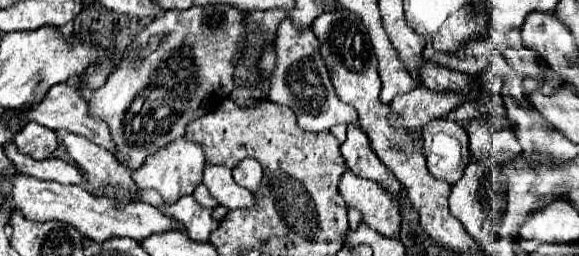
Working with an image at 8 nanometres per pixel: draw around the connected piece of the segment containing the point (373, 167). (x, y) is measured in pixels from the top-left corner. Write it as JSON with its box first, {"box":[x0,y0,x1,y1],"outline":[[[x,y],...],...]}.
{"box":[341,123,401,195],"outline":[[[357,123],[349,125],[347,139],[345,139],[345,143],[341,143],[341,155],[347,163],[347,167],[351,171],[355,171],[357,175],[379,181],[381,185],[385,185],[387,191],[393,191],[393,195],[399,193],[399,187],[401,187],[399,181],[381,163],[381,159],[373,153],[371,143],[369,143],[369,135],[365,135],[365,131]]]}

